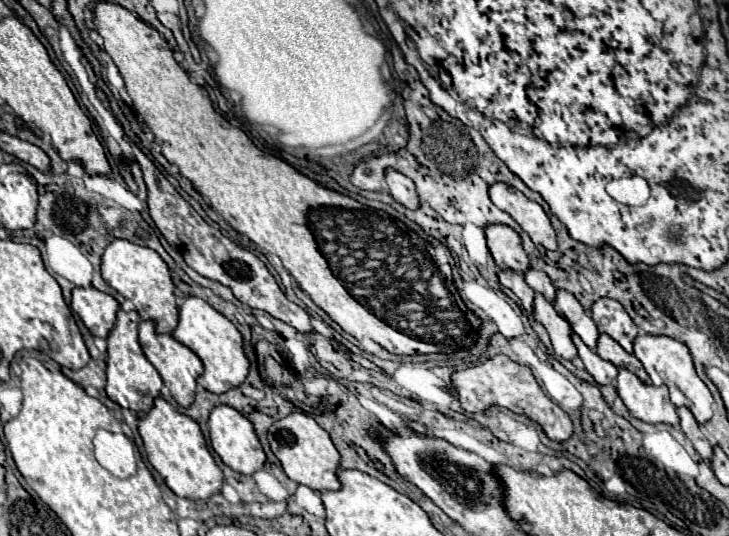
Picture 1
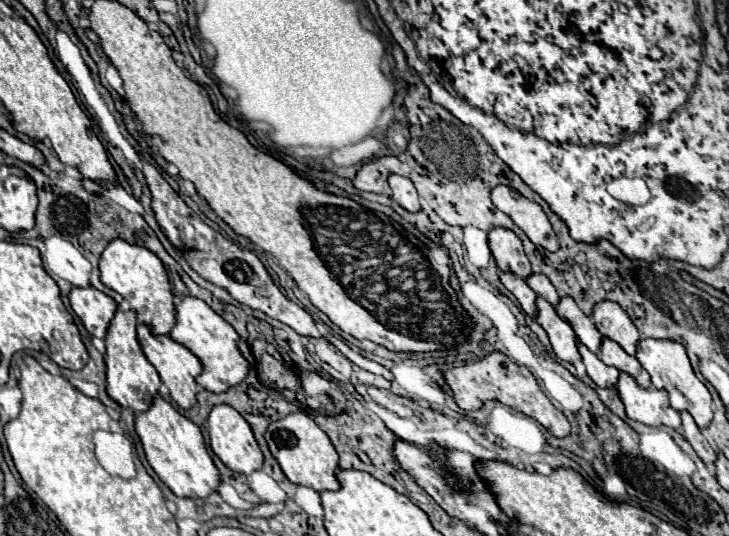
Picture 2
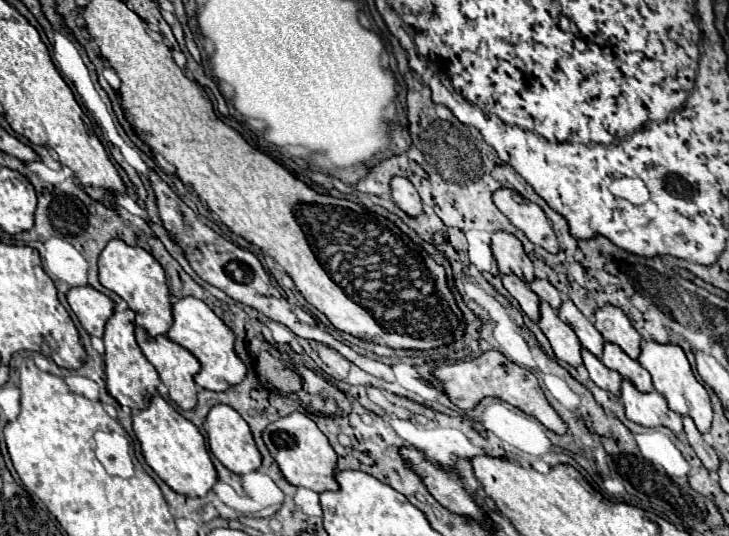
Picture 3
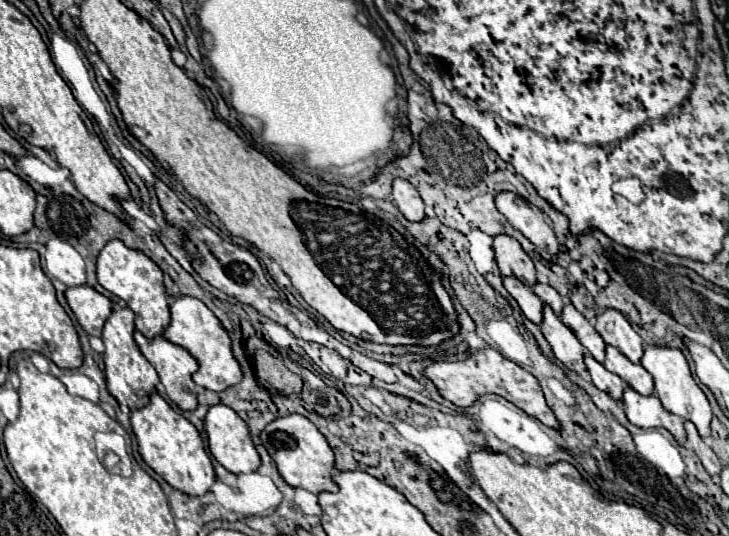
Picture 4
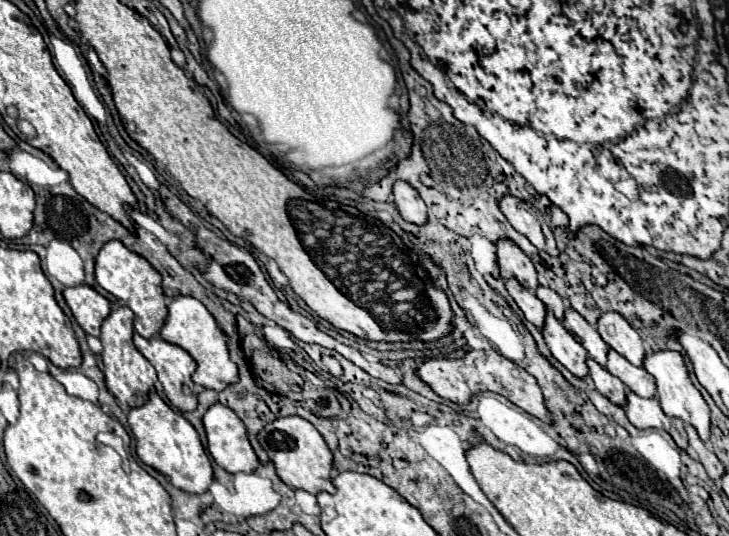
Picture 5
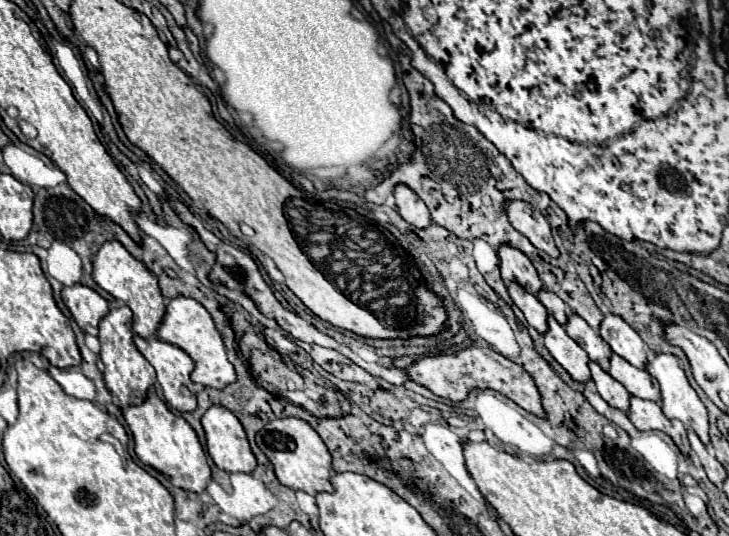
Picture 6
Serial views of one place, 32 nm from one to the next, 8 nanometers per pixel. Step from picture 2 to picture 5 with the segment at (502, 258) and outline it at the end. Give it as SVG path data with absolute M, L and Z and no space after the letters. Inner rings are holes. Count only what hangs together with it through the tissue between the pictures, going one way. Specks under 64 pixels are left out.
M498 240L496 244L496 256L502 278L516 278L524 288L534 290L538 286L536 268L532 260L514 244L512 240Z

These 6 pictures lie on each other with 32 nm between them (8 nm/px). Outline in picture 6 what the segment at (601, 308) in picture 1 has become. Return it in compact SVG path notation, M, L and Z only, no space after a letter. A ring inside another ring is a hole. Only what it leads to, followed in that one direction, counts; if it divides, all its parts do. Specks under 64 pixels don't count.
M604 316L598 332L618 356L636 368L646 368L646 344L638 332L630 328L620 316Z

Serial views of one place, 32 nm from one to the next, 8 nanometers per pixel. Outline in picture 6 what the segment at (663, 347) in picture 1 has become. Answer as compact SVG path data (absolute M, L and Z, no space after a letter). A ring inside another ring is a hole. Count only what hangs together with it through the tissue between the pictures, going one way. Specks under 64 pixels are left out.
M656 354L648 360L646 364L646 370L658 380L660 384L660 394L662 394L662 412L668 416L668 418L678 418L680 422L684 422L686 428L692 428L700 440L708 446L710 438L708 438L708 410L704 406L704 402L700 400L698 392L690 386L688 378L686 378L686 372L678 360L678 356L674 354Z

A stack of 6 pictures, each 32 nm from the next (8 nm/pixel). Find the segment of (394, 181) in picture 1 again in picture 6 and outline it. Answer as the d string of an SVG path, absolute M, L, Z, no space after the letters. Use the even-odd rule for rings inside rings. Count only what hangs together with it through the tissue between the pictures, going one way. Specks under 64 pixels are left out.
M396 184L394 196L396 196L398 214L408 224L412 224L416 228L426 228L430 224L430 212L428 212L426 204L420 200L420 196L412 188L408 188L406 184Z

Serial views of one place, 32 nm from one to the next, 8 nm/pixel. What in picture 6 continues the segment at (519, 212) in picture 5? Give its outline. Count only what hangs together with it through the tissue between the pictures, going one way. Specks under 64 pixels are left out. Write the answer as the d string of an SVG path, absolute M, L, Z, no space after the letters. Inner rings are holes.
M506 200L506 216L508 216L510 224L518 232L522 232L538 250L544 250L546 254L550 254L554 258L560 256L546 218L540 216L528 202Z

